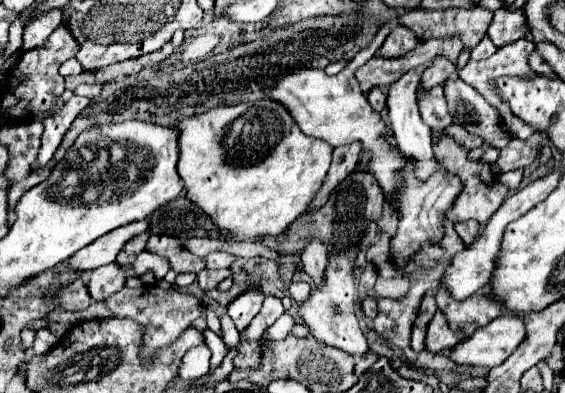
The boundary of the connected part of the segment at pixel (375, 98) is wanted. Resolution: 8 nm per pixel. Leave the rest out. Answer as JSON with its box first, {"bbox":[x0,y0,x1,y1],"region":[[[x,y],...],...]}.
{"bbox":[368,86,386,110],"region":[[[376,86],[376,88],[372,88],[370,92],[368,92],[368,102],[374,106],[374,110],[384,110],[384,106],[386,106],[386,94],[382,92],[382,88],[380,86]]]}

